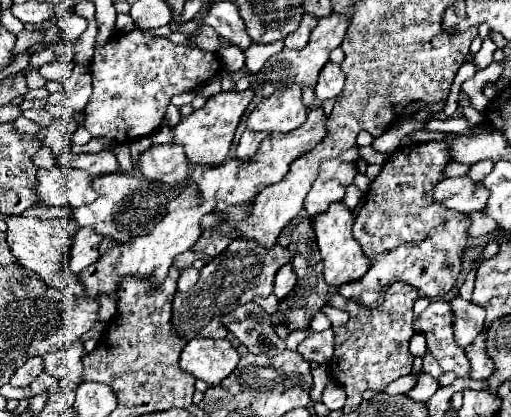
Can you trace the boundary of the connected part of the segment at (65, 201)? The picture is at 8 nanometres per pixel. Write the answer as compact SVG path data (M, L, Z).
M57 165L51 171L39 169L35 195L43 207L69 205L73 209L89 205L95 201L95 191L91 189L91 177L85 171Z

